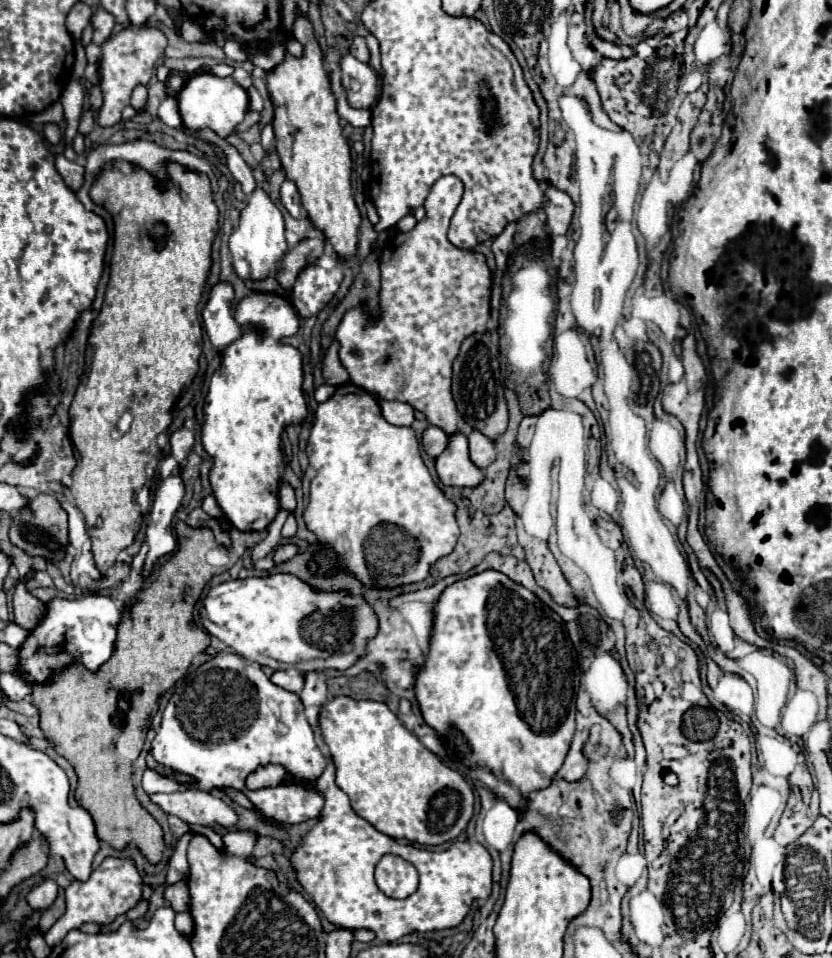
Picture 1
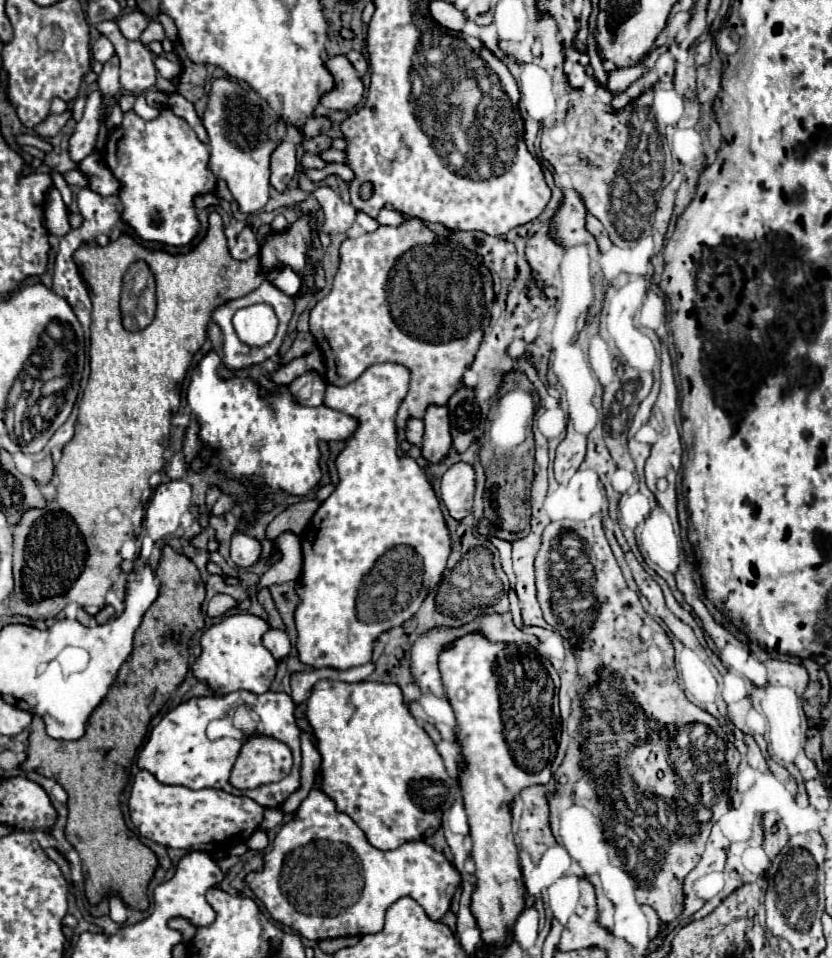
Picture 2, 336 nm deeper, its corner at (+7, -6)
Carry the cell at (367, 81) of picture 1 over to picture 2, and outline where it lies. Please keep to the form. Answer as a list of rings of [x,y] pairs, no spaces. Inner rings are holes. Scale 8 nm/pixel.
[[[333,56],[325,62],[325,68],[331,72],[333,76],[333,90],[325,92],[321,96],[321,104],[329,110],[351,110],[359,104],[359,100],[363,98],[363,82],[357,76],[355,68],[351,66],[351,62],[345,56]]]

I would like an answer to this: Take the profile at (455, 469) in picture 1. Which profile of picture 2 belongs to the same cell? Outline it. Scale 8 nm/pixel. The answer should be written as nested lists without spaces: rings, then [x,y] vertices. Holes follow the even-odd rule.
[[[427,406],[423,422],[425,422],[425,436],[423,436],[423,446],[421,446],[423,456],[429,462],[439,462],[451,450],[447,406]]]

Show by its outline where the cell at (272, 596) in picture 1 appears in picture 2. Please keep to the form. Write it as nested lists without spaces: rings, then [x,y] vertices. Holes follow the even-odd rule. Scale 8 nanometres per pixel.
[[[251,614],[225,616],[219,624],[213,624],[203,632],[201,656],[191,662],[191,674],[207,684],[217,694],[229,694],[235,690],[249,690],[253,694],[265,694],[275,678],[278,663],[269,650],[261,644],[261,636],[269,630],[269,624]]]

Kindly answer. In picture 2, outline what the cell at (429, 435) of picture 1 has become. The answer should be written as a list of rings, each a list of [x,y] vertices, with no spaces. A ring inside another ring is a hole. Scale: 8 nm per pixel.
[[[411,418],[407,422],[407,434],[405,434],[407,442],[415,444],[415,446],[421,446],[421,438],[423,438],[423,422],[417,420],[417,418]]]

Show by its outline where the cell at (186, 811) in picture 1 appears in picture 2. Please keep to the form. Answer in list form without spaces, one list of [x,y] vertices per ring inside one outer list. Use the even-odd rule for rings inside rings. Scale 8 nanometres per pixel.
[[[141,770],[135,776],[129,800],[131,820],[143,838],[169,848],[201,850],[207,854],[229,852],[235,844],[247,842],[251,834],[259,830],[263,810],[263,806],[247,796],[233,796],[223,790],[189,790],[185,786],[161,784],[147,770]]]

